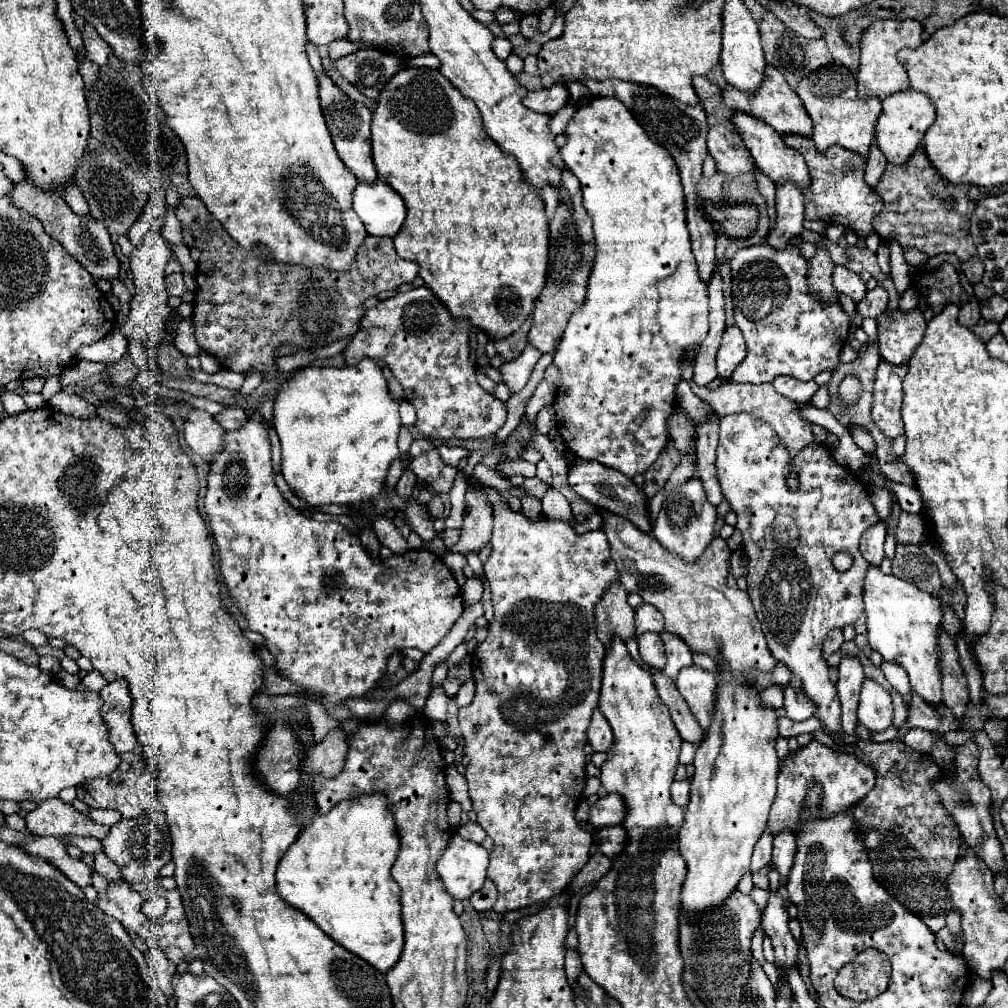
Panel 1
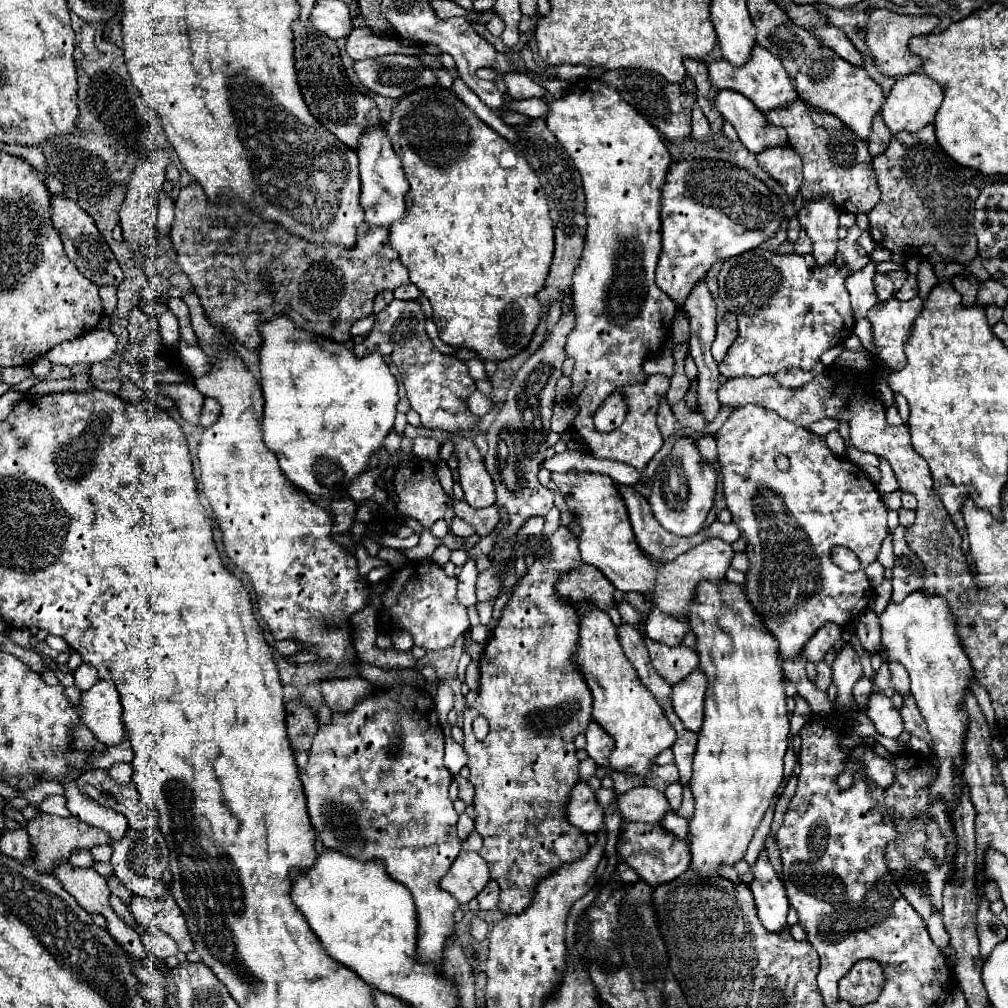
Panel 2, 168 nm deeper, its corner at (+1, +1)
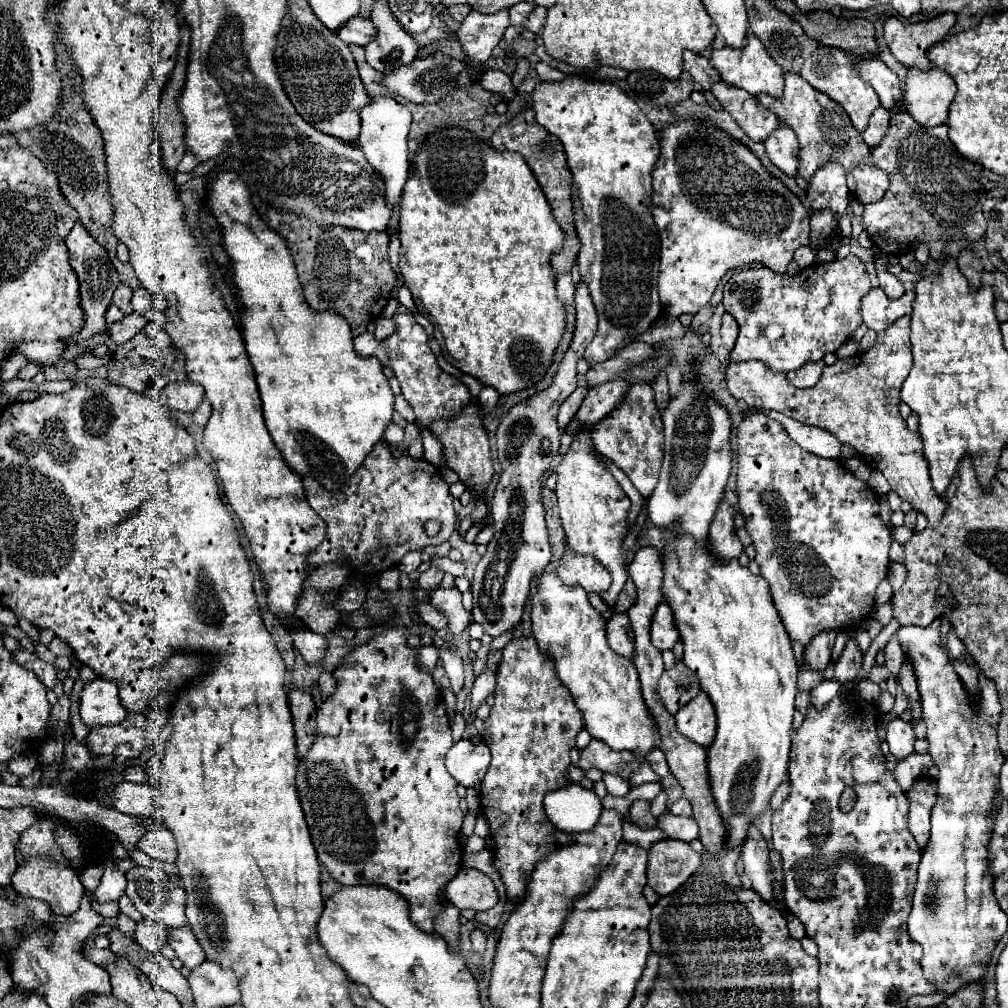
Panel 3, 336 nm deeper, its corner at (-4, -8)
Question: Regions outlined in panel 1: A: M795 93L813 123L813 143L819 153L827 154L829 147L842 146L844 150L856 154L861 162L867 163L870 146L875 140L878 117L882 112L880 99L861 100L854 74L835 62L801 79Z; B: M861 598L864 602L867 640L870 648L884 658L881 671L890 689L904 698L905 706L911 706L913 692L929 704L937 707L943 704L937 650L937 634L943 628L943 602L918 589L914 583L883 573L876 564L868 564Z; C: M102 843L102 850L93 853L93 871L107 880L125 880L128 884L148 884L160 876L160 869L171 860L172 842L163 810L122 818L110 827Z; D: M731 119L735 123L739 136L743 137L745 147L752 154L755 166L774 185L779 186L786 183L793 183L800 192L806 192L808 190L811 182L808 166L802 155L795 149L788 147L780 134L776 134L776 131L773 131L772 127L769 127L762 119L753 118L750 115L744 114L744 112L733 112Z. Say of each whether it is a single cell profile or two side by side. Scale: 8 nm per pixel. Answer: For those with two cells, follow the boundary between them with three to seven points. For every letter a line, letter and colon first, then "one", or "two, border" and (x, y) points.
A: one
B: two, border (884, 662), (889, 661), (899, 664), (907, 673), (913, 691)
C: two, border (101, 851), (113, 861), (123, 879)
D: one

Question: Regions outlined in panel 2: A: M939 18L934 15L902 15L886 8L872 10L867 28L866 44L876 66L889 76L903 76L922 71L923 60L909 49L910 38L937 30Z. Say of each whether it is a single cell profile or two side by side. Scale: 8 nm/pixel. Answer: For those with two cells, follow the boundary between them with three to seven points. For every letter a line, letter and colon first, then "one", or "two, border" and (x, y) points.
A: one

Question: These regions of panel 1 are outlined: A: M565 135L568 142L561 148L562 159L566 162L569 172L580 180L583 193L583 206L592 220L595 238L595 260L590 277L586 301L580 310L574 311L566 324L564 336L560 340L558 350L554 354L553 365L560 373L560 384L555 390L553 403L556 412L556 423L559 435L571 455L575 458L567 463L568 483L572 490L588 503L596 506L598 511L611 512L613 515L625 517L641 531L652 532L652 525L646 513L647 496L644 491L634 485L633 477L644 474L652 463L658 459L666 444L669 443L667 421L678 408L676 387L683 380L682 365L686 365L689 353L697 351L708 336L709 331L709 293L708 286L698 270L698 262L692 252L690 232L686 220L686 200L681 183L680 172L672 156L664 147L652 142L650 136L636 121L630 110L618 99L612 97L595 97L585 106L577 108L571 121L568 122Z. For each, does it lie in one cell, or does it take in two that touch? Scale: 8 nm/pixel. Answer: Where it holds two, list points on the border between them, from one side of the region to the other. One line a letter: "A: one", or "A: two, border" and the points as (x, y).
A: two, border (575, 457), (601, 462), (612, 469), (618, 470), (630, 480)

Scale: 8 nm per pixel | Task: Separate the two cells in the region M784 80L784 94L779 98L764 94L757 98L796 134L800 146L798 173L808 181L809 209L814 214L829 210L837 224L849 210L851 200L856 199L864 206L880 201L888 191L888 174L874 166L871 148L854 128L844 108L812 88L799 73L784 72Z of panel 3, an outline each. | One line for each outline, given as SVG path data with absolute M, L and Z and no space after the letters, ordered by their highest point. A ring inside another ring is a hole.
M784 72L784 80L784 94L779 98L764 94L757 95L757 98L765 109L768 109L778 118L778 121L781 121L781 124L788 125L794 131L794 134L796 134L800 146L799 175L809 182L813 175L815 175L815 171L818 171L820 167L824 167L826 163L838 163L845 169L846 184L851 200L856 199L858 203L864 206L880 201L886 191L888 191L888 174L874 166L871 148L864 142L859 131L854 128L844 108L838 105L836 101L833 101L833 99L830 99L828 95L823 95L820 91L812 88L807 81L802 79L799 73Z
M826 163L815 171L807 185L807 201L814 214L829 210L838 223L849 210L851 198L846 184L845 169L838 163Z

